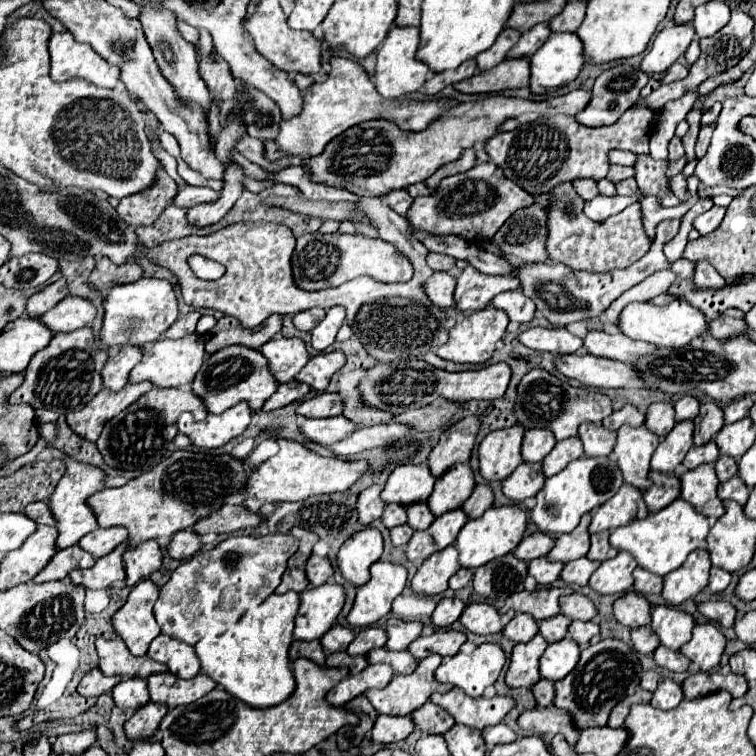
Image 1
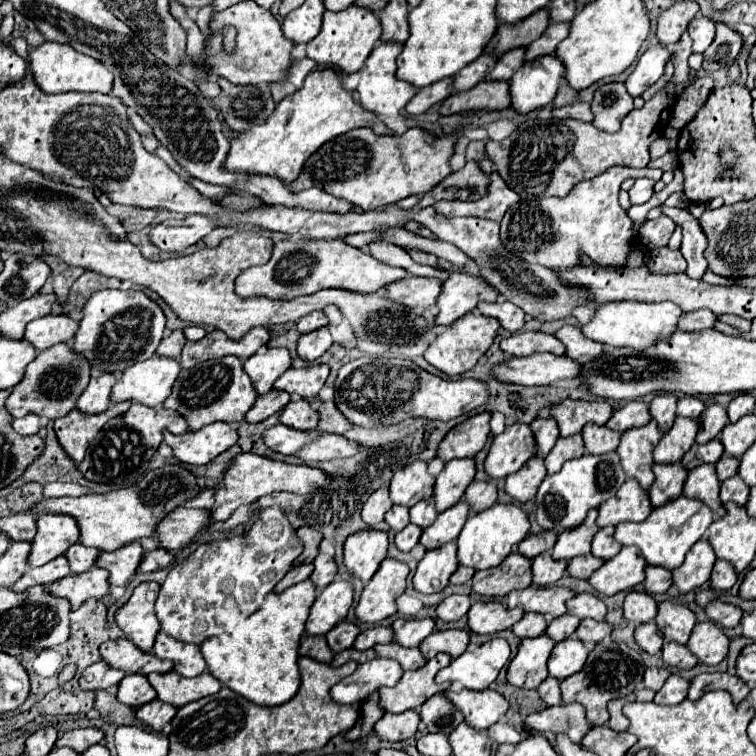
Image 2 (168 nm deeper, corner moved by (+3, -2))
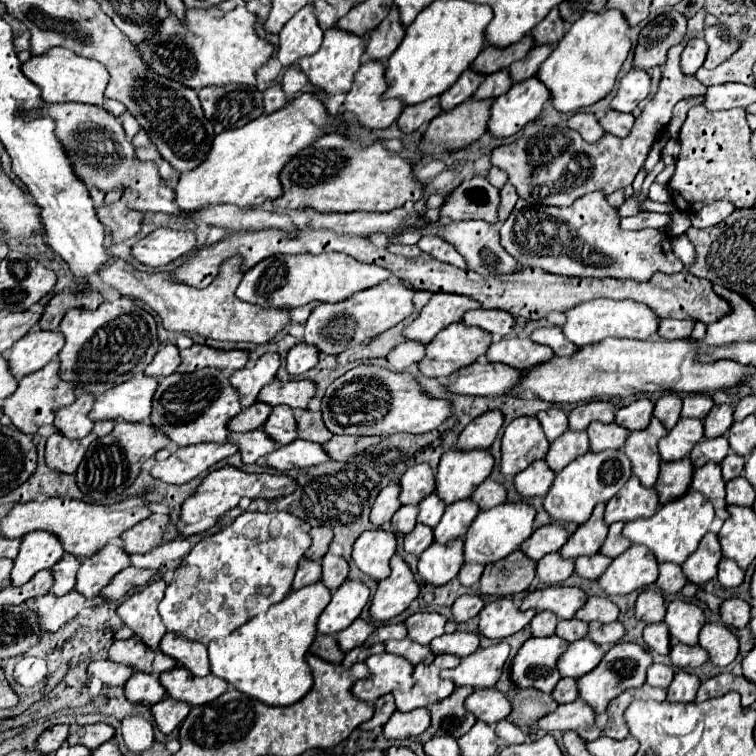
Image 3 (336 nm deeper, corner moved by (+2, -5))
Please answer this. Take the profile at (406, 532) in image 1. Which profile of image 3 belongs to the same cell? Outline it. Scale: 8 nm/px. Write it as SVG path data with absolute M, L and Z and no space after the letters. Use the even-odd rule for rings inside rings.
M418 524L410 534L406 534L406 538L404 538L404 550L410 552L410 554L414 554L414 556L420 556L432 542L434 542L432 528L424 526L424 524Z

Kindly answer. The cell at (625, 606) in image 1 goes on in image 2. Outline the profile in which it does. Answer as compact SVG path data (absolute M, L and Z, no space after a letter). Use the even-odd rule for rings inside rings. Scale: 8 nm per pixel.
M631 591L623 605L625 617L635 623L649 623L657 615L657 601L645 591Z

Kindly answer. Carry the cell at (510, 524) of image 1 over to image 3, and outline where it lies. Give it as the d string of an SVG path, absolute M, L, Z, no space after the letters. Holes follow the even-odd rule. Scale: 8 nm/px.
M504 502L490 510L480 512L466 532L464 562L478 562L478 564L486 566L486 564L494 564L498 560L506 558L508 554L518 550L526 538L532 536L534 516L536 516L534 506L530 506L526 502Z

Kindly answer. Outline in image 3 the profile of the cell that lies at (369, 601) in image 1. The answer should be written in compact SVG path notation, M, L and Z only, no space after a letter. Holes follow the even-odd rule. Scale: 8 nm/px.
M394 556L390 560L390 576L378 582L378 590L370 604L370 618L394 618L402 614L410 602L418 596L418 584L414 582L414 576L408 568L408 564Z

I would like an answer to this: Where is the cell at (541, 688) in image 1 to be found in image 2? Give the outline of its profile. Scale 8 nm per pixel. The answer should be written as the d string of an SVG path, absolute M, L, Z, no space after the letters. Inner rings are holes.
M547 677L543 685L539 687L539 695L547 705L559 705L561 703L561 689L559 689L559 679Z

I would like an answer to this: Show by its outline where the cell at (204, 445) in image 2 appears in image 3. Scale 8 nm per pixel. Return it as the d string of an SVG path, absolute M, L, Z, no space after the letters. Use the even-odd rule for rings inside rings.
M204 442L204 444L192 444L178 448L170 458L156 462L156 466L150 470L154 478L160 478L168 484L184 484L214 466L216 462L232 456L236 452L236 444L216 444L216 442Z

